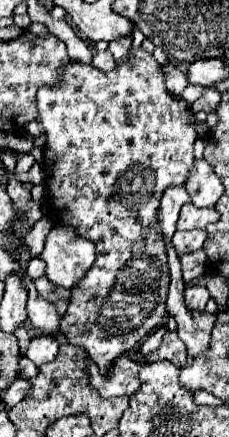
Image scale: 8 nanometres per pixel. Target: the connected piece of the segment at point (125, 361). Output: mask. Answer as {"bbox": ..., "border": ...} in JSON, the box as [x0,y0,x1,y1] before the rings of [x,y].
{"bbox":[88,355,140,397],"border":[[[122,355],[114,363],[114,369],[110,369],[110,377],[102,377],[98,373],[98,367],[92,361],[88,361],[88,365],[90,365],[90,377],[92,377],[90,383],[102,397],[134,395],[140,389],[140,365],[132,361],[130,355]]]}

